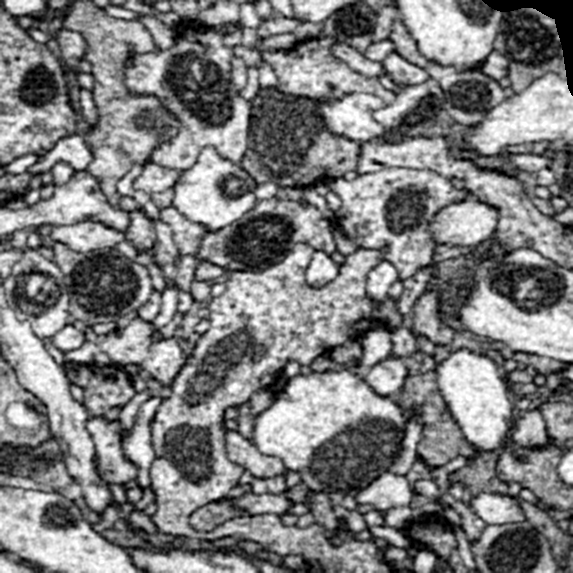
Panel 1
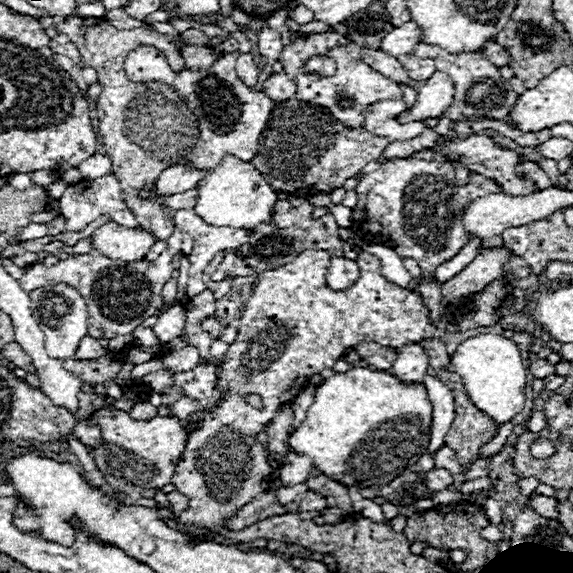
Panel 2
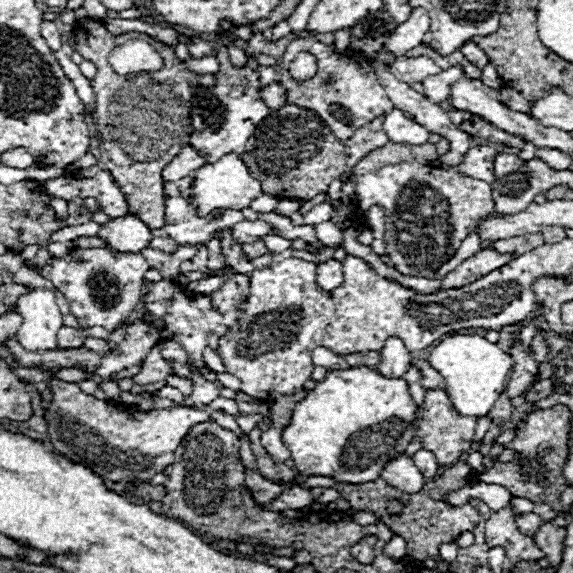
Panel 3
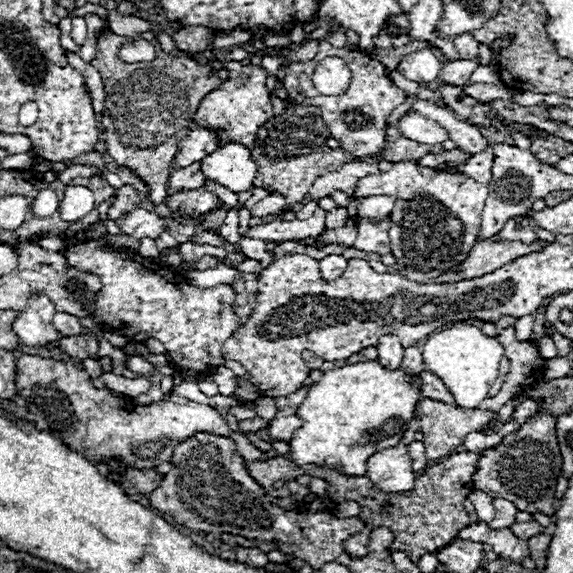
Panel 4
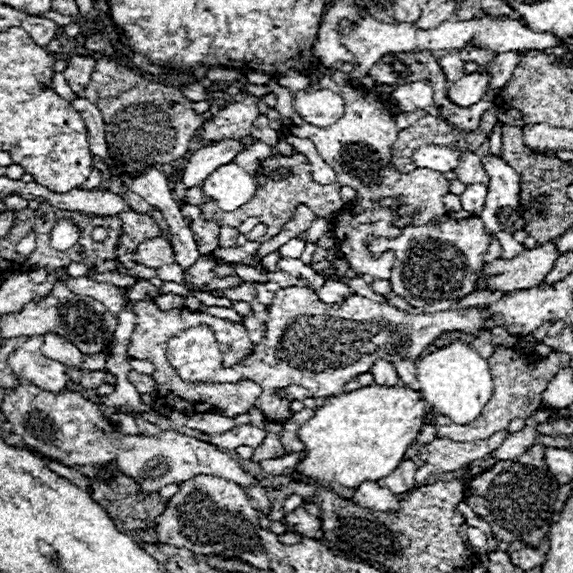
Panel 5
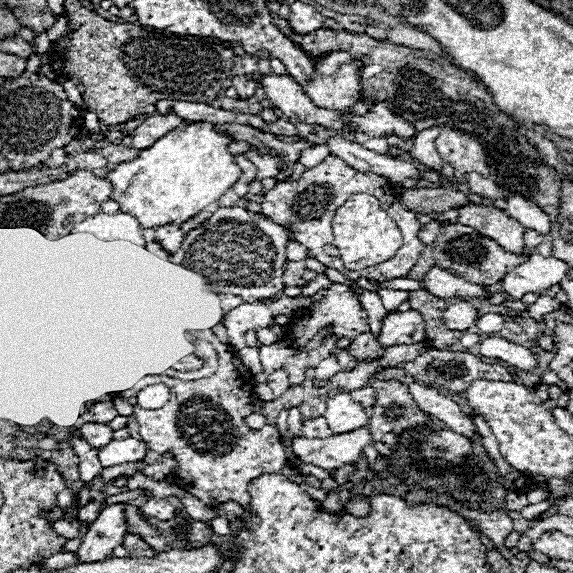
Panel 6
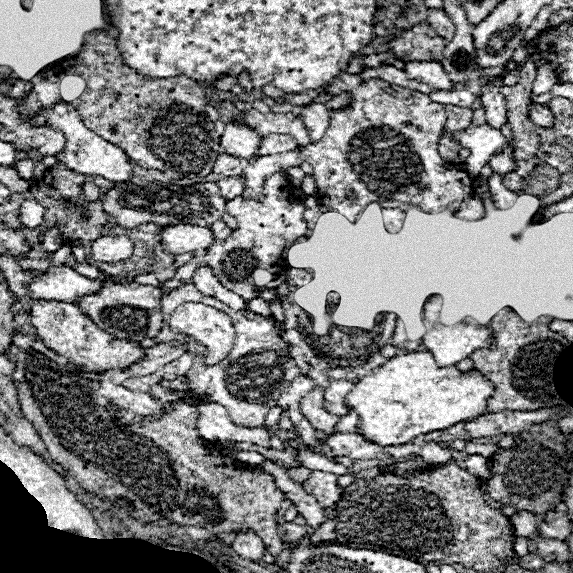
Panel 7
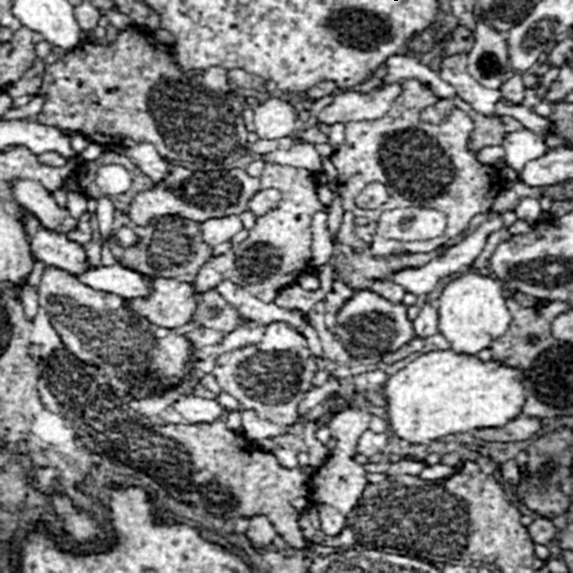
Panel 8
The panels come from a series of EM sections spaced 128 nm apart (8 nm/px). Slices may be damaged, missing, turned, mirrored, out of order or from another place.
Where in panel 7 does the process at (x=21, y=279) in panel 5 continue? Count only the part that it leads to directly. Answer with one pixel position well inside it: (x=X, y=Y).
(x=60, y=284)

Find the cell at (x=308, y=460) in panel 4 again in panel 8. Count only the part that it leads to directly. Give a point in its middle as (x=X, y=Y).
(x=441, y=393)

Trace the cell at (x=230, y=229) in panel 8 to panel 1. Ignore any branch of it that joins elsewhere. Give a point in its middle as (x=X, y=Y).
(x=85, y=237)

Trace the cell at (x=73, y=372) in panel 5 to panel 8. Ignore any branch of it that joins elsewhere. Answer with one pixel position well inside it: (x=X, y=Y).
(x=200, y=338)

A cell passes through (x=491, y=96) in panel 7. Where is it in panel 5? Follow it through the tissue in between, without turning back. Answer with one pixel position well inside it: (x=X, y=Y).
(x=503, y=212)

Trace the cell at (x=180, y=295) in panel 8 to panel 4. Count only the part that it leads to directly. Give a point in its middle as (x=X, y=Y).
(x=73, y=290)

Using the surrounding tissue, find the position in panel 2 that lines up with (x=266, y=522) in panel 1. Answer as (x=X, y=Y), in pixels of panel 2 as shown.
(x=294, y=523)

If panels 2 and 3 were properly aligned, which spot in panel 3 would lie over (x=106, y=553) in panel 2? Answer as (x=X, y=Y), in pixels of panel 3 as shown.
(x=77, y=544)

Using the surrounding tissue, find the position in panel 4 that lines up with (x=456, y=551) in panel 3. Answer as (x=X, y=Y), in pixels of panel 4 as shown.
(x=445, y=550)

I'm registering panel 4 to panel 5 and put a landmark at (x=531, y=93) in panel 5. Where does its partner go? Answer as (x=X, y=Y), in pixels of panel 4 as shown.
(x=538, y=66)

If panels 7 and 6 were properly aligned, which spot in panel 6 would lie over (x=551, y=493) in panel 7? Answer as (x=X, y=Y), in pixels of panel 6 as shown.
(x=10, y=97)

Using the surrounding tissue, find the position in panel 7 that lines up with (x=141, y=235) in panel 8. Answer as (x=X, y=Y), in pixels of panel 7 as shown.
(x=118, y=245)

